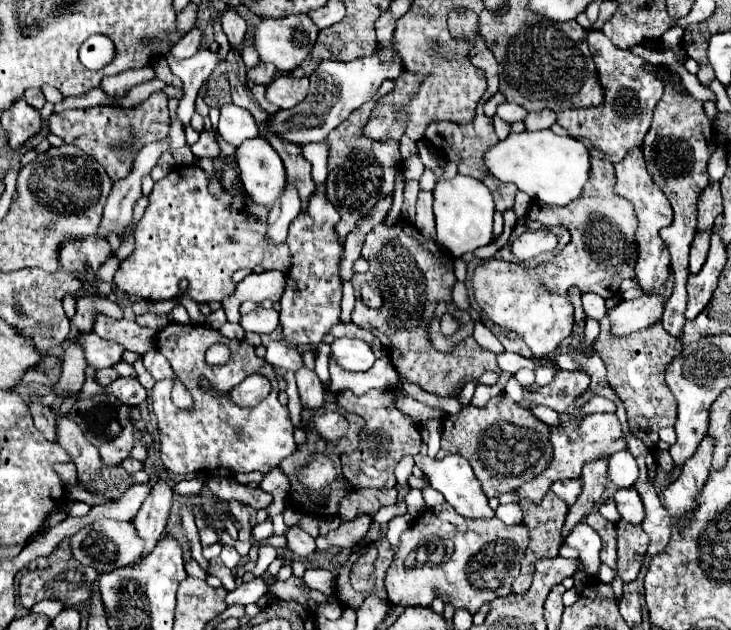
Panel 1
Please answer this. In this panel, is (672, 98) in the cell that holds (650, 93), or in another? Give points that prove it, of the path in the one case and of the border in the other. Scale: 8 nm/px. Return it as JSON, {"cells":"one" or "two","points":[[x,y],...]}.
{"cells":"two","points":[[641,147],[645,143],[647,133],[650,131],[654,108],[656,108],[656,104],[658,104],[662,97],[665,84]]}

